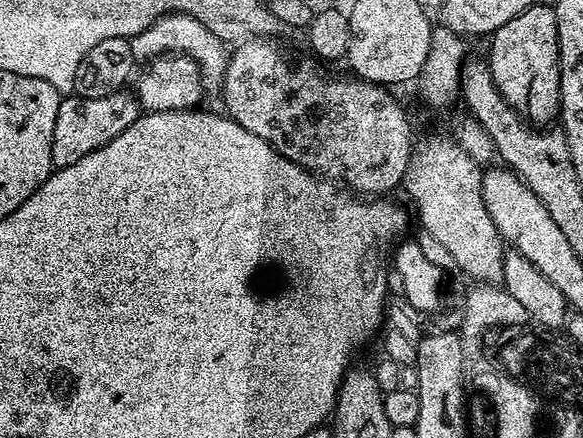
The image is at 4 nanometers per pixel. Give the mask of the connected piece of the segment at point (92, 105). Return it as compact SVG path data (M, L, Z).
M118 91L97 99L67 95L60 100L57 119L53 123L52 166L62 167L69 163L77 163L79 157L109 143L138 119L141 115L141 106L130 92L125 92Z

